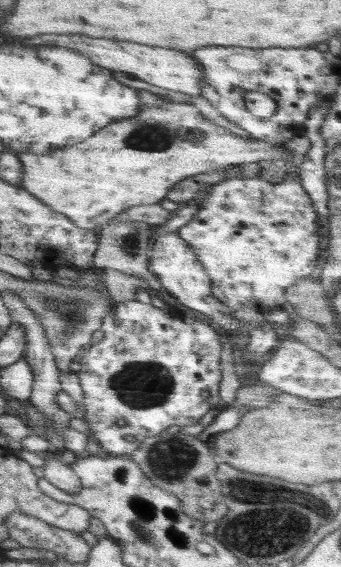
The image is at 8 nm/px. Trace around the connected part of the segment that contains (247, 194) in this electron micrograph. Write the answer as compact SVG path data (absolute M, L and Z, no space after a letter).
M258 175L254 178L225 179L223 182L213 186L205 203L200 204L199 210L195 212L195 218L189 221L189 224L177 229L175 233L189 244L189 248L193 250L196 260L205 268L206 274L211 279L211 293L213 293L213 297L217 297L217 300L225 305L229 305L229 308L234 311L249 306L249 308L267 313L269 310L286 307L285 290L289 286L293 286L301 278L317 275L316 259L319 252L319 226L317 226L317 219L319 218L317 218L317 212L313 208L312 200L301 187L299 176L289 175L280 184L271 184L265 182Z

